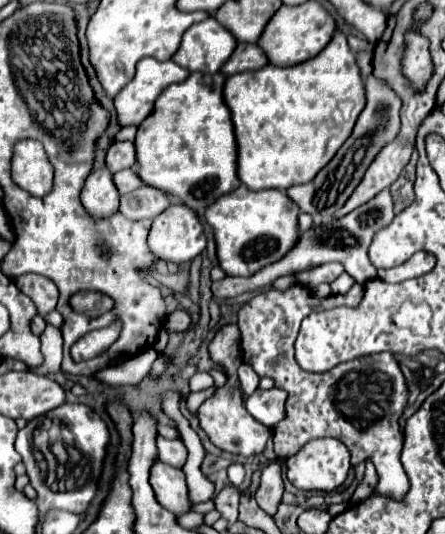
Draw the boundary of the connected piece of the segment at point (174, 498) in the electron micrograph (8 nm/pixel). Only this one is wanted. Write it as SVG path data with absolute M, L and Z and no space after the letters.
M160 459L150 469L150 485L156 493L156 499L162 507L172 511L174 515L186 513L190 509L190 501L186 495L184 471L162 463Z

